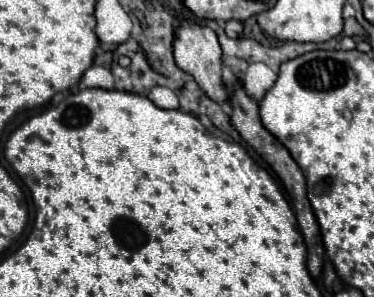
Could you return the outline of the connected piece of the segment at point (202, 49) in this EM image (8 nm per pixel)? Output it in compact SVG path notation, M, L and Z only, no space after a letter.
M177 17L177 25L175 25L175 39L173 39L173 57L175 57L175 63L181 71L189 73L197 85L217 103L221 101L227 101L229 99L229 91L223 83L223 77L221 77L221 47L219 47L219 41L217 41L217 35L215 31L211 31L209 27L205 25L197 25L193 21L185 21L181 17Z

